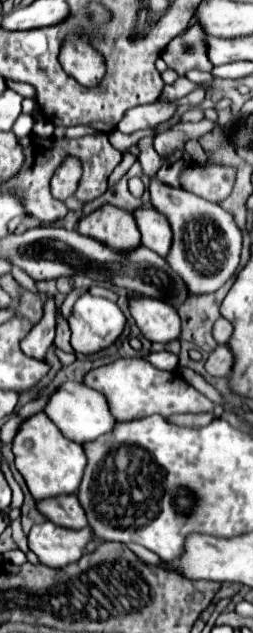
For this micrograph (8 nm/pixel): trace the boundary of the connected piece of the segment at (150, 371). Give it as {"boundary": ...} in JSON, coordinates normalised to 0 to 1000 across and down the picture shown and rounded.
{"boundary":[[[538,564],[466,567],[451,573],[364,583],[356,589],[340,589],[324,605],[395,618],[427,630],[435,649],[451,659],[466,659],[466,665],[530,665],[609,652],[672,659],[688,652],[751,652],[751,649],[798,652],[846,646],[846,637],[822,627],[806,627],[791,618],[775,618],[751,605],[735,605],[711,589],[632,586],[601,580],[585,570]]]}

